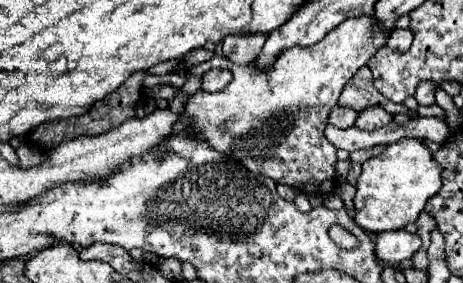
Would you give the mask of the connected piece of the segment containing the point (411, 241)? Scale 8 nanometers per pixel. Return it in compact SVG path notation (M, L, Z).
M400 230L376 234L376 244L378 260L386 266L394 266L404 260L410 260L414 252L422 246L422 240L418 238L418 234L408 234L406 230Z

